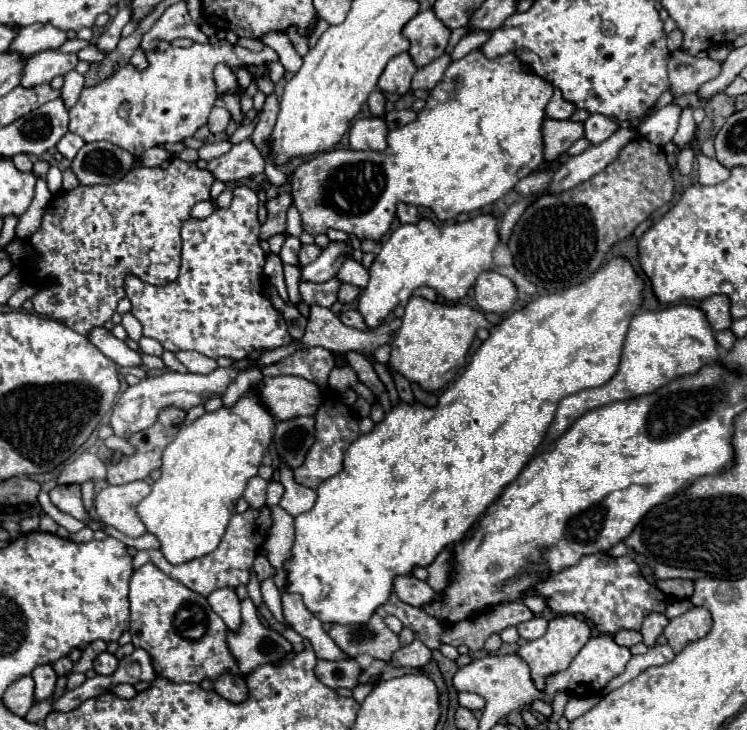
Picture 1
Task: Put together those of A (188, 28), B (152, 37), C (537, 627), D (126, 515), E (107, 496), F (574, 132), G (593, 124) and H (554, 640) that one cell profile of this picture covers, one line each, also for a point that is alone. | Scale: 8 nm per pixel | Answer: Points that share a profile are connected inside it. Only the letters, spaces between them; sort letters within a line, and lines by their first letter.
A B
C
D E
F
G
H

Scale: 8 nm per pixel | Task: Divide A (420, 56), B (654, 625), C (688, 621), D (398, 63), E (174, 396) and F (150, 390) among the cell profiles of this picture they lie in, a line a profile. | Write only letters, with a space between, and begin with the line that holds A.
A
B
C
D
E F

